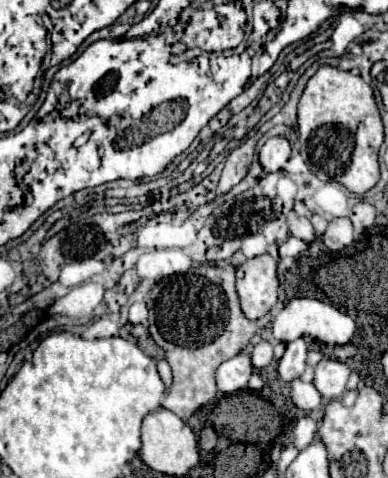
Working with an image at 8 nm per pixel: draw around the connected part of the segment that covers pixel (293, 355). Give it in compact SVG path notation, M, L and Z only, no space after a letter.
M301 338L295 340L295 342L289 342L283 358L279 360L281 380L291 384L295 378L301 378L301 374L305 372L305 358L307 358L305 342Z

